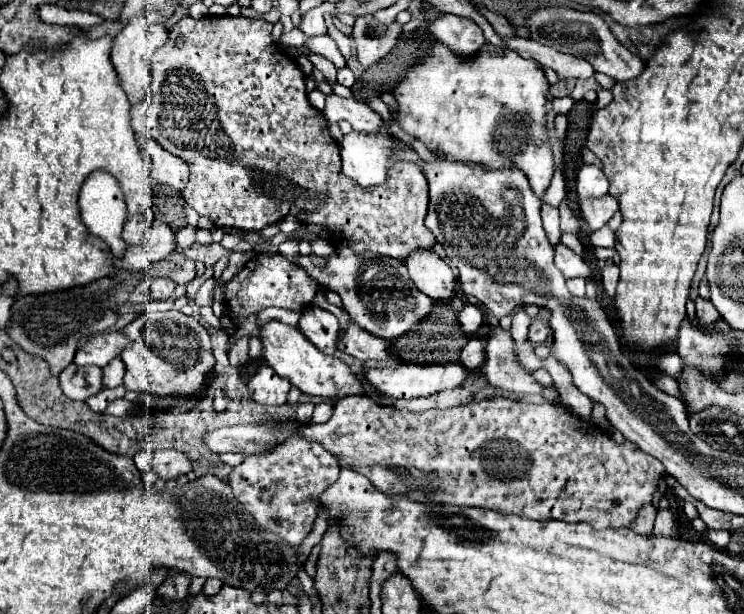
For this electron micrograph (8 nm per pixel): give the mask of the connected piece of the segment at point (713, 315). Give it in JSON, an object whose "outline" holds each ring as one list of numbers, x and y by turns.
{"outline":[[696,297,696,317,700,317,702,323,714,323,718,319,718,311,716,307,710,303,710,299,702,299]]}

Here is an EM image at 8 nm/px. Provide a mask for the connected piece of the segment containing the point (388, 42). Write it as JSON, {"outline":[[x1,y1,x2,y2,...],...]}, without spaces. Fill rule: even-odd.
{"outline":[[372,15,356,17,356,23,352,29,354,29,352,37,356,41,356,55,364,67,370,67,378,63,382,57,386,57,394,47,394,41,402,33,402,27,398,23,378,27],[372,29,376,31,376,35,370,35]]}

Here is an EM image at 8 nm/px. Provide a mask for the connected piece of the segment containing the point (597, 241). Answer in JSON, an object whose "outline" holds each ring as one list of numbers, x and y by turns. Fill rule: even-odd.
{"outline":[[606,225,604,229,598,229,598,231,594,231,594,233,590,235,590,243,592,243,594,247,614,247,614,245,616,245,616,235,614,235,614,231]]}

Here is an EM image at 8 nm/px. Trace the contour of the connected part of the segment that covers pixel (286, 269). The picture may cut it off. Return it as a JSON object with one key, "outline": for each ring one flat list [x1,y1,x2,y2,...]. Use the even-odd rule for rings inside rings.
{"outline":[[260,253,260,255,252,257,244,265,244,269,228,283,226,293,224,293,224,301,232,311,234,323,242,323,248,315,262,311,264,307,284,307,284,309,302,311,304,307,312,305,314,299,318,295,322,295,324,291,326,289,316,279,312,279,312,275,308,275,306,269,288,261,284,255],[230,285,236,285,236,287,230,287]]}

